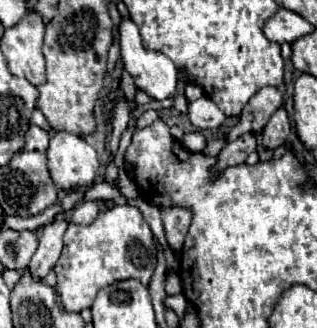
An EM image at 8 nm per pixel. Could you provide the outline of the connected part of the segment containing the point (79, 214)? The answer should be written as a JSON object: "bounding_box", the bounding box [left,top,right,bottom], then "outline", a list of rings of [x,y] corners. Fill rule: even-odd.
{"bounding_box":[72,200,100,226],"outline":[[[94,200],[80,202],[80,204],[76,204],[74,210],[72,210],[72,222],[74,222],[74,224],[82,224],[82,226],[92,224],[92,222],[96,220],[98,212],[100,212],[100,204],[98,204],[98,202],[94,202]]]}

